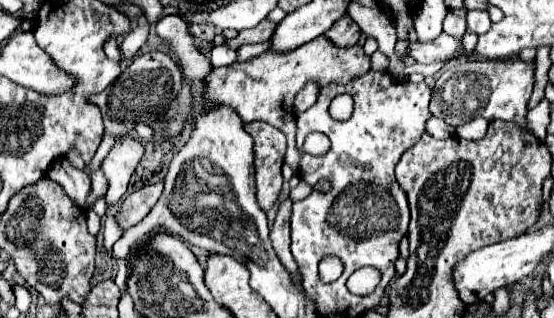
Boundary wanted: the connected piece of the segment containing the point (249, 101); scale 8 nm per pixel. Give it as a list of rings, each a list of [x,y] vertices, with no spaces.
[[[327,37],[313,39],[311,43],[305,43],[303,47],[297,47],[289,53],[265,53],[255,57],[249,63],[233,63],[227,67],[213,69],[213,73],[207,77],[205,87],[205,99],[211,103],[225,103],[231,105],[243,119],[243,123],[249,121],[267,121],[269,125],[283,131],[287,137],[287,153],[285,163],[299,171],[299,157],[301,151],[295,147],[295,113],[293,113],[293,101],[295,95],[309,83],[315,81],[319,87],[341,83],[347,85],[355,77],[361,77],[369,71],[369,57],[363,53],[363,47],[351,45],[351,47],[335,47],[335,43],[327,43]]]

